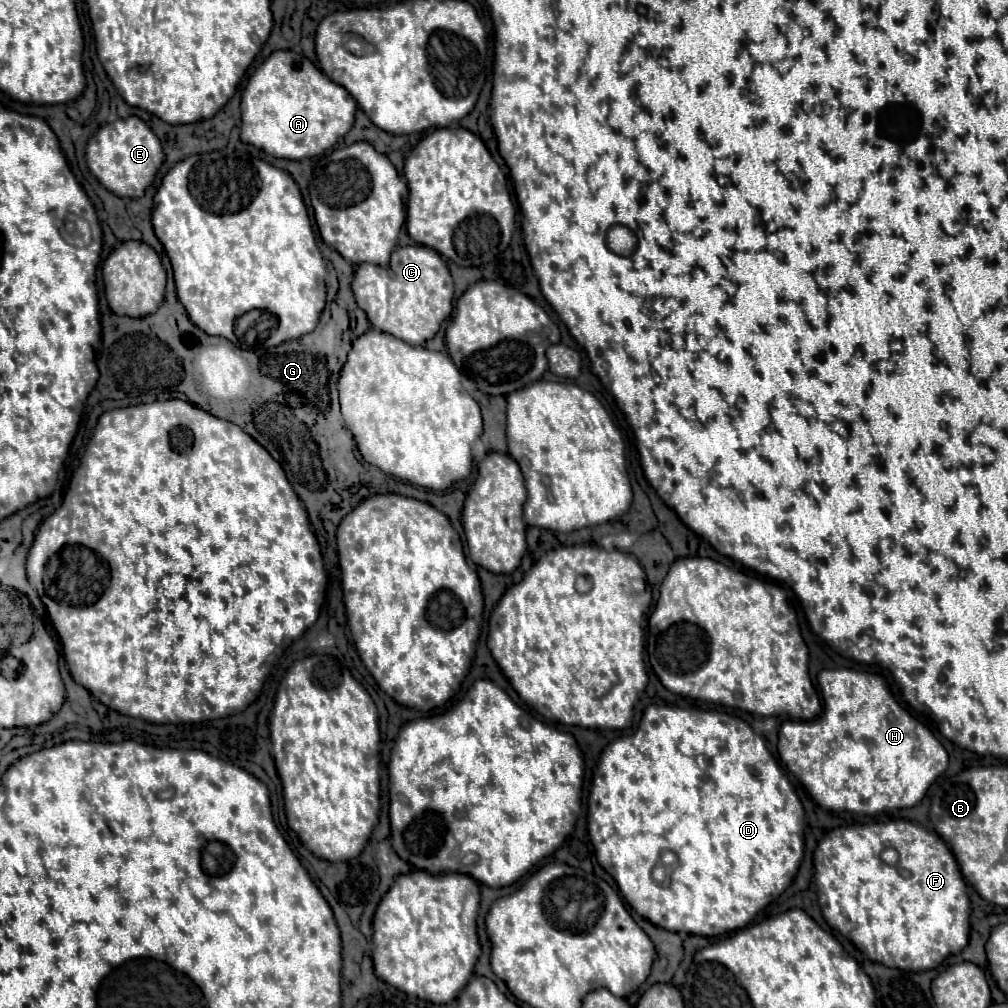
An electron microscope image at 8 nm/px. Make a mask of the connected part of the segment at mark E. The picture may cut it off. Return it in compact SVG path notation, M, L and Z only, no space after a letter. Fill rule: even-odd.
M128 116L116 122L104 124L88 140L86 160L92 174L110 192L122 198L138 198L138 196L144 196L144 190L154 180L160 164L164 161L164 150L156 134L138 116Z

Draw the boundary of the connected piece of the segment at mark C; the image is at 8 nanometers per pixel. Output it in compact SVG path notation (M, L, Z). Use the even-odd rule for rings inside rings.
M398 246L388 266L378 266L364 262L356 268L352 280L354 298L358 298L358 308L362 308L374 328L392 334L412 346L422 346L426 340L434 338L440 324L452 314L454 280L444 258L428 246Z

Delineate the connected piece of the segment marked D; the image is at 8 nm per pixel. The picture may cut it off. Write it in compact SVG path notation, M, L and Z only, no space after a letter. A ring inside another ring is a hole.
M650 705L642 716L642 722L638 724L638 732L617 738L602 753L600 764L594 774L592 790L588 794L590 840L596 848L596 858L600 866L616 880L620 894L640 916L672 932L700 934L706 937L716 937L727 932L730 934L738 928L751 924L764 906L768 906L774 898L778 898L788 888L800 866L804 854L804 834L802 834L804 808L793 788L782 766L779 766L778 761L766 750L764 740L742 718L730 716L726 712L710 712L697 708L682 709L673 705ZM664 850L672 850L678 856L678 868L674 870L674 876L670 876L668 884L656 884L656 880L652 878L652 868L656 866L658 856Z

